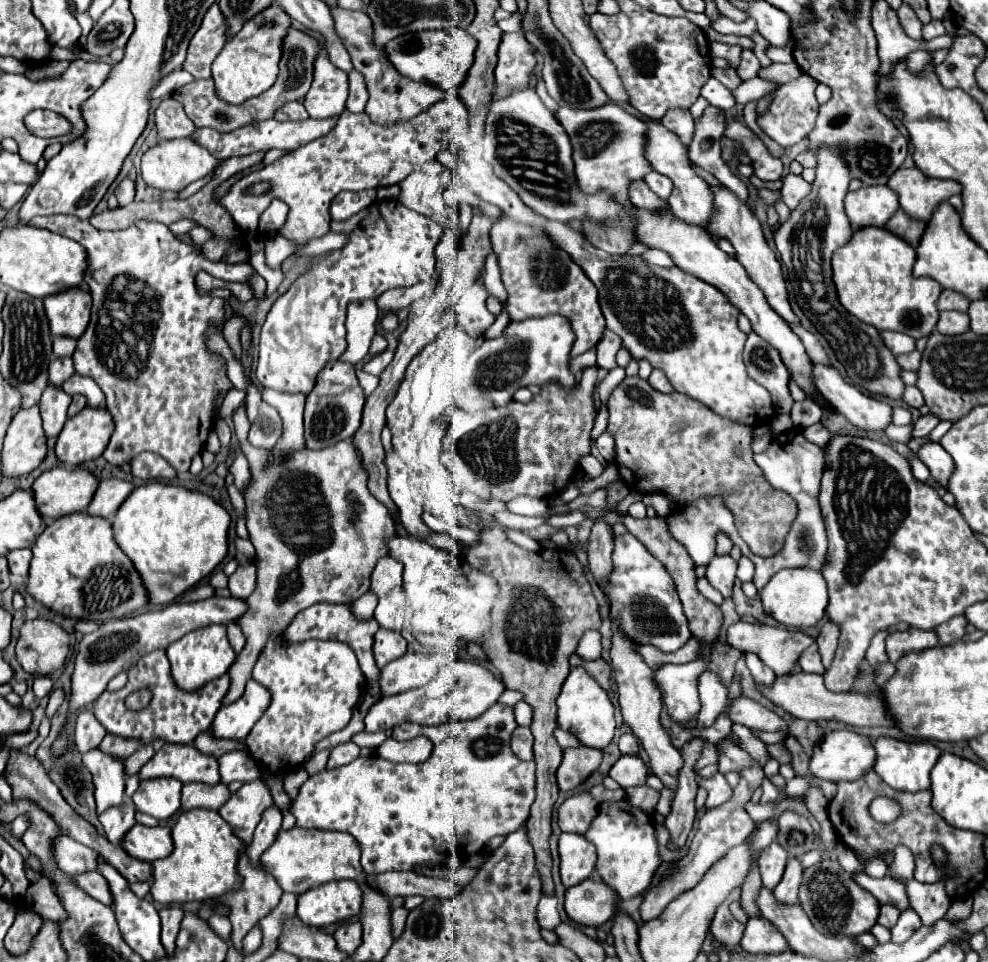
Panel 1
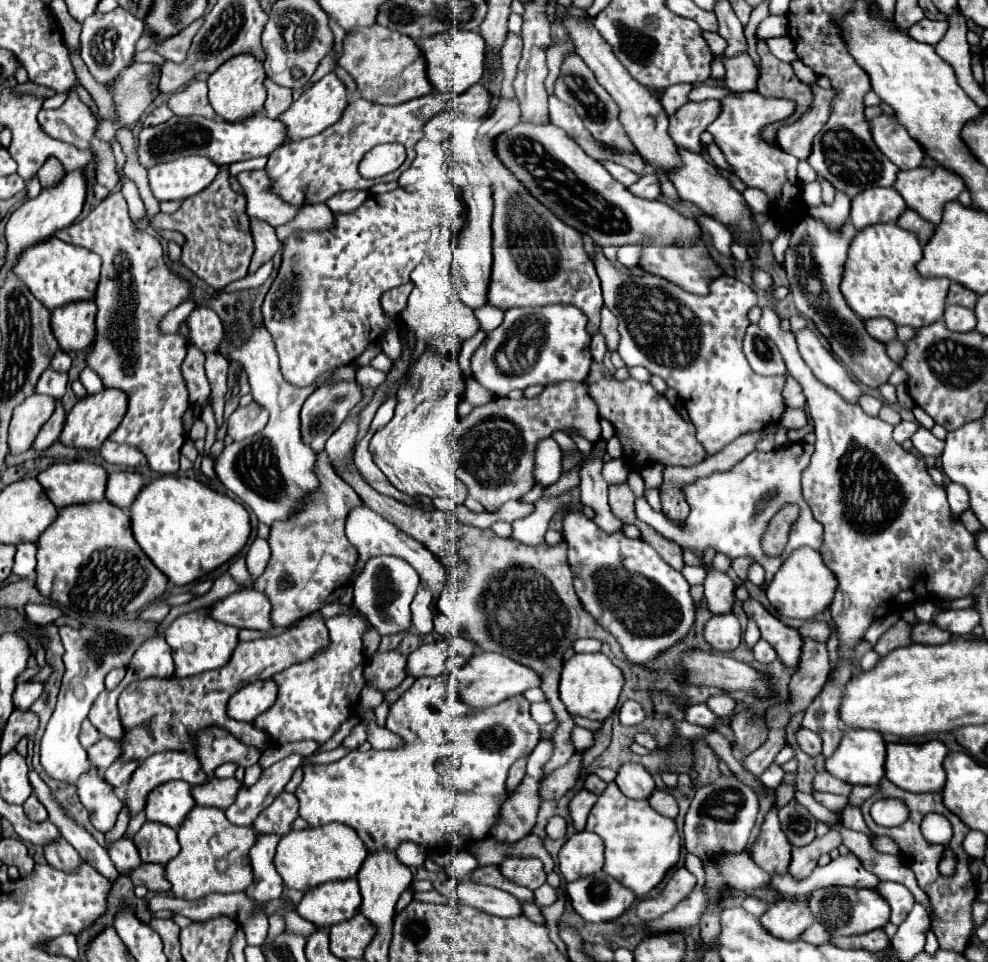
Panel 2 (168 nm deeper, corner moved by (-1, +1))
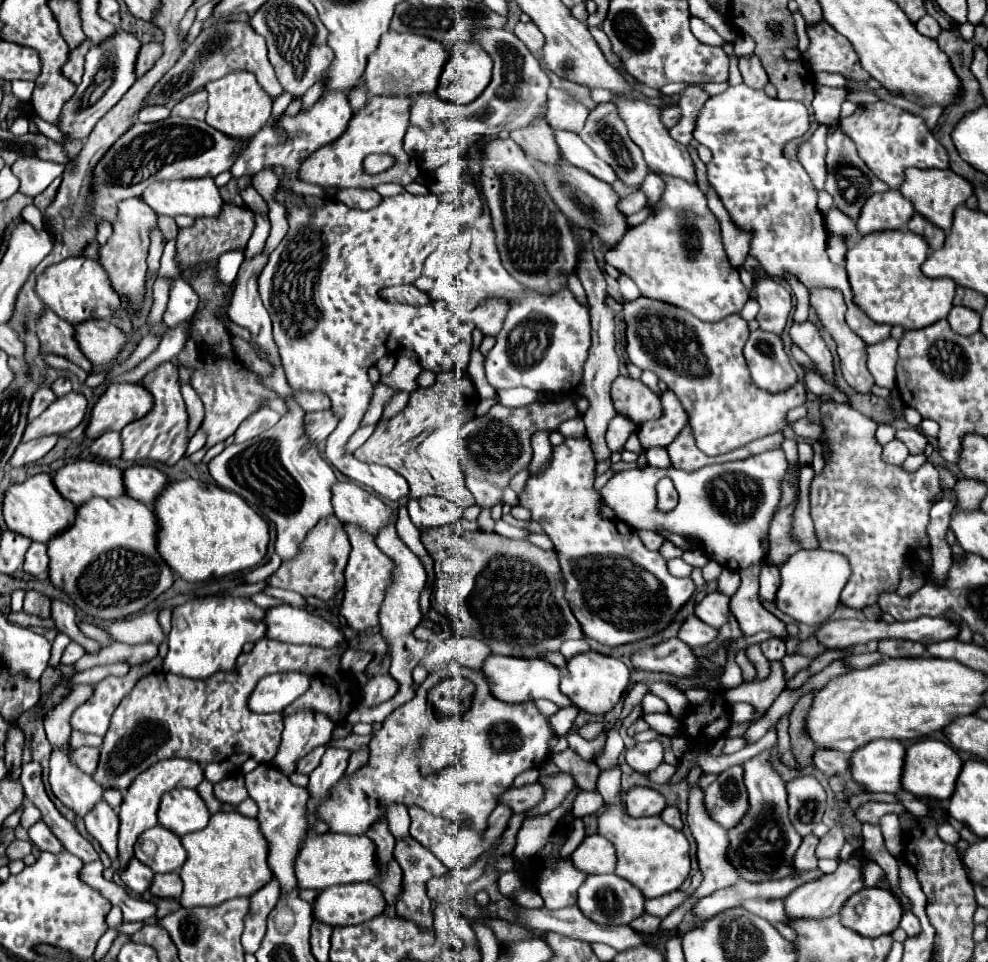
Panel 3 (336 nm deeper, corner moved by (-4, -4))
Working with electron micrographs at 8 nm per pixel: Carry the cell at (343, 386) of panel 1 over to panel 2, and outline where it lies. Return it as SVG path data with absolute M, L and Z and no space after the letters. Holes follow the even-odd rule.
M355 381L325 385L311 393L301 409L303 441L315 453L321 453L329 435L345 421L345 417L359 403L359 399L361 391Z

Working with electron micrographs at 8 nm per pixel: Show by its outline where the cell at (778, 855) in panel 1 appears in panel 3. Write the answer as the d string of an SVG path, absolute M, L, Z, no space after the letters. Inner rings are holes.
M770 750L754 756L744 764L744 784L750 794L750 808L744 820L728 830L730 836L730 862L740 870L742 878L748 882L764 882L764 880L782 880L792 872L794 854L802 842L798 832L792 828L788 820L788 804L786 804L786 786L782 778L772 770L768 762Z

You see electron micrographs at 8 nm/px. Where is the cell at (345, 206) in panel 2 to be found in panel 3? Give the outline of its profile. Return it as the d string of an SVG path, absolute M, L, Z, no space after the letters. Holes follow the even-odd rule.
M348 188L340 190L336 194L336 200L346 204L348 208L358 208L358 210L370 210L380 204L380 194L376 190L360 190L360 188Z

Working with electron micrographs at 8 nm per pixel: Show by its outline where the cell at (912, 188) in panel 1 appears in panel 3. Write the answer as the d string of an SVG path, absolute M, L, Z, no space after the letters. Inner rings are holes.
M908 168L904 174L904 184L900 186L900 194L912 202L914 210L920 216L926 216L926 220L932 220L938 228L944 228L946 232L952 226L952 214L954 208L964 204L966 198L972 194L972 186L966 178L954 174L948 170L920 170L920 168Z

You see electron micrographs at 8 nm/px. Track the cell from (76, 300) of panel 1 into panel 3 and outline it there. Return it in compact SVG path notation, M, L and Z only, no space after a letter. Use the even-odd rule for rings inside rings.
M86 320L84 324L74 326L74 332L80 350L94 366L110 364L128 342L122 330L106 320Z

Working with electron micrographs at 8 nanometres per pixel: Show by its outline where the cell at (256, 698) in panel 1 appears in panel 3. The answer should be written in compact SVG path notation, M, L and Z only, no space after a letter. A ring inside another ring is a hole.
M298 672L264 676L248 698L250 712L272 714L282 712L290 702L308 690L308 676Z

